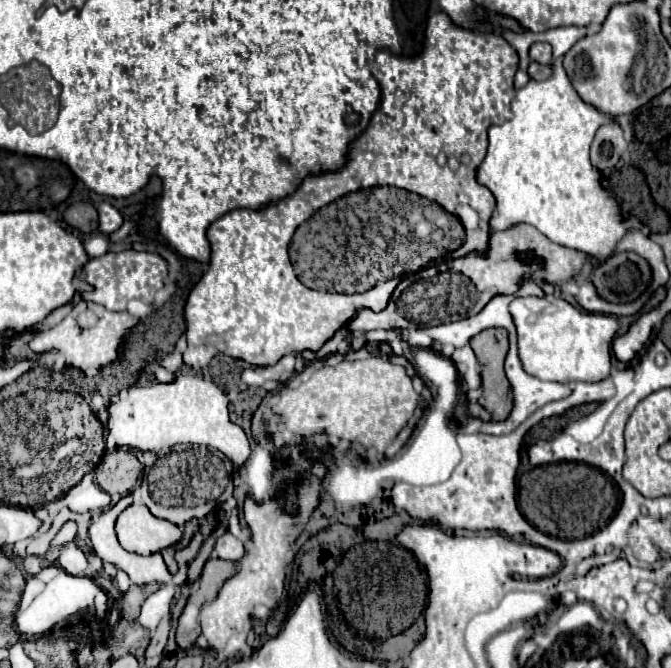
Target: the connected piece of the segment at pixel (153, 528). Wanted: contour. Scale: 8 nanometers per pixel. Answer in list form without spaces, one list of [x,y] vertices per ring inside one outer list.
[[[133,503],[121,513],[115,529],[121,547],[139,555],[151,555],[177,545],[183,537],[177,525],[153,519],[149,509],[141,503]]]

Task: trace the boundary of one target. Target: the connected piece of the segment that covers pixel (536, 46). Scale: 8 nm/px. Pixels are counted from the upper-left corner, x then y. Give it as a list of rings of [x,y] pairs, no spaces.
[[[533,43],[529,49],[529,57],[537,63],[551,63],[551,47],[549,43]]]

